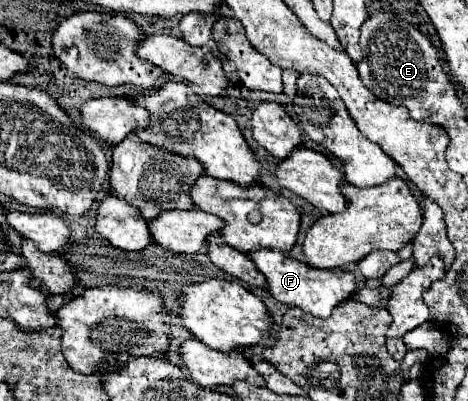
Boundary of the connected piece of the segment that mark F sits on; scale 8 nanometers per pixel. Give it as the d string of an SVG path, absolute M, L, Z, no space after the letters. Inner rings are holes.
M259 249L259 251L249 253L249 257L255 261L259 271L265 275L267 289L279 303L301 307L305 313L311 313L313 317L321 317L321 319L329 317L333 307L341 305L341 301L351 299L351 295L357 291L357 281L351 271L315 269L275 249Z

